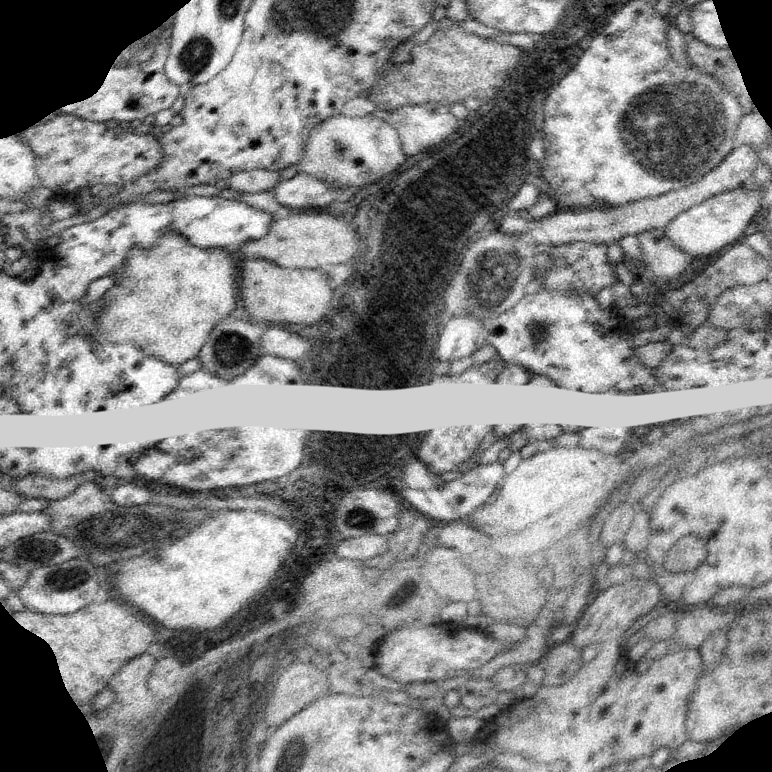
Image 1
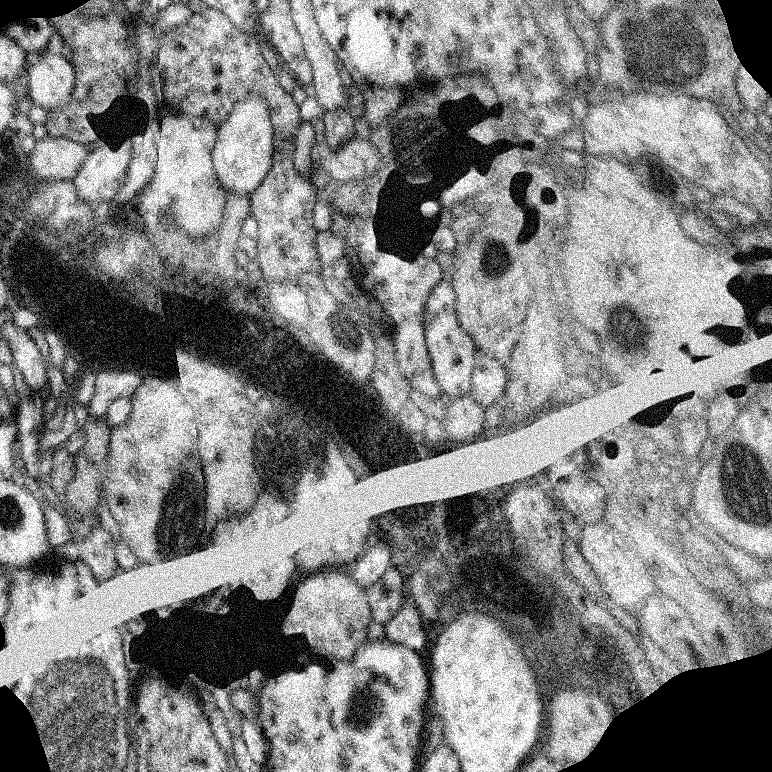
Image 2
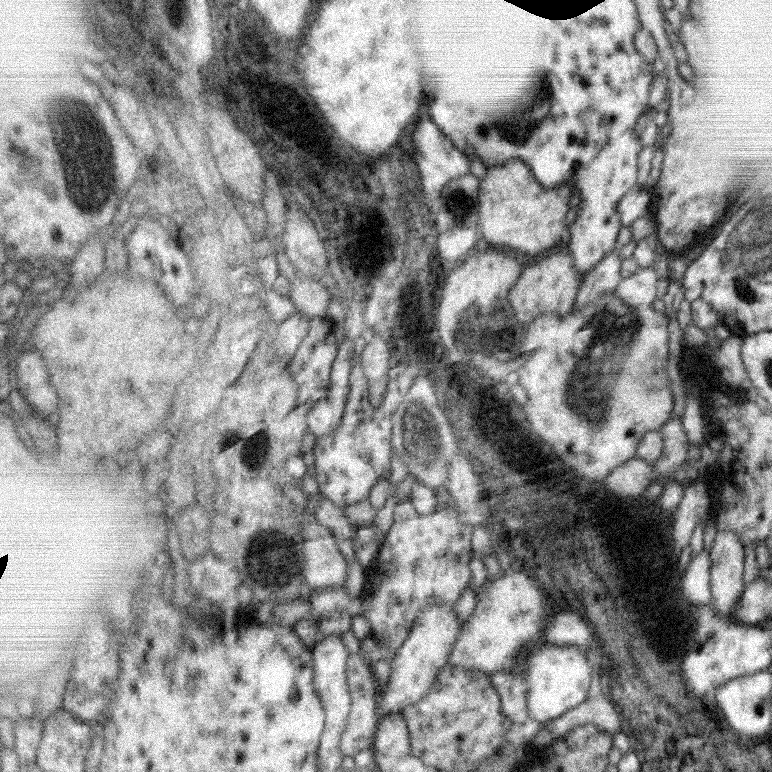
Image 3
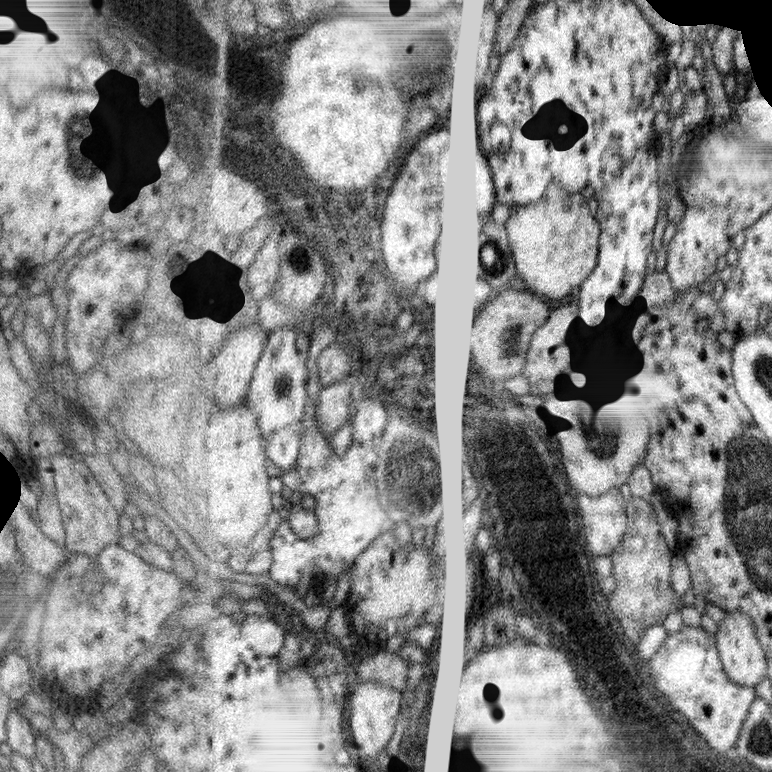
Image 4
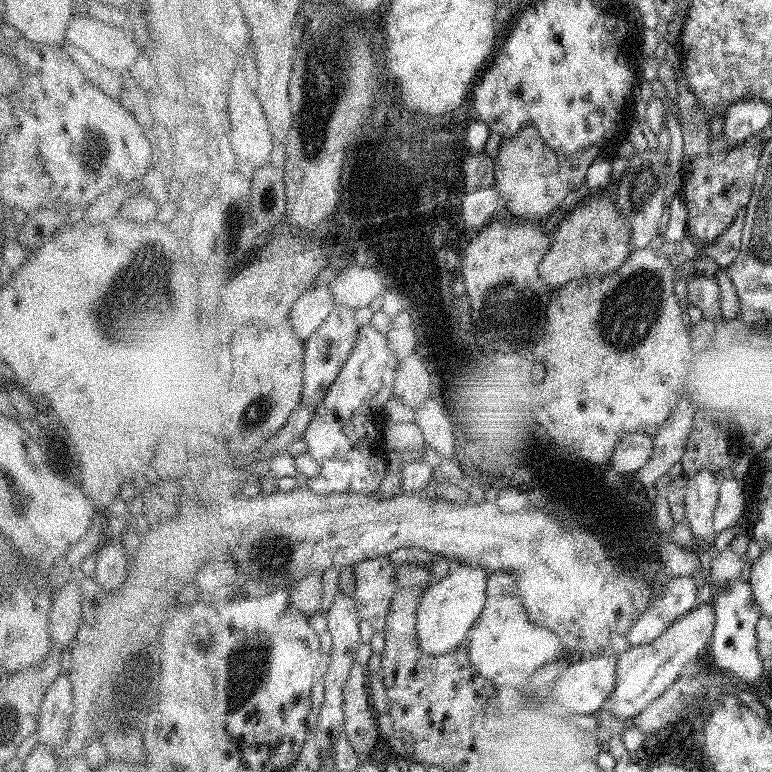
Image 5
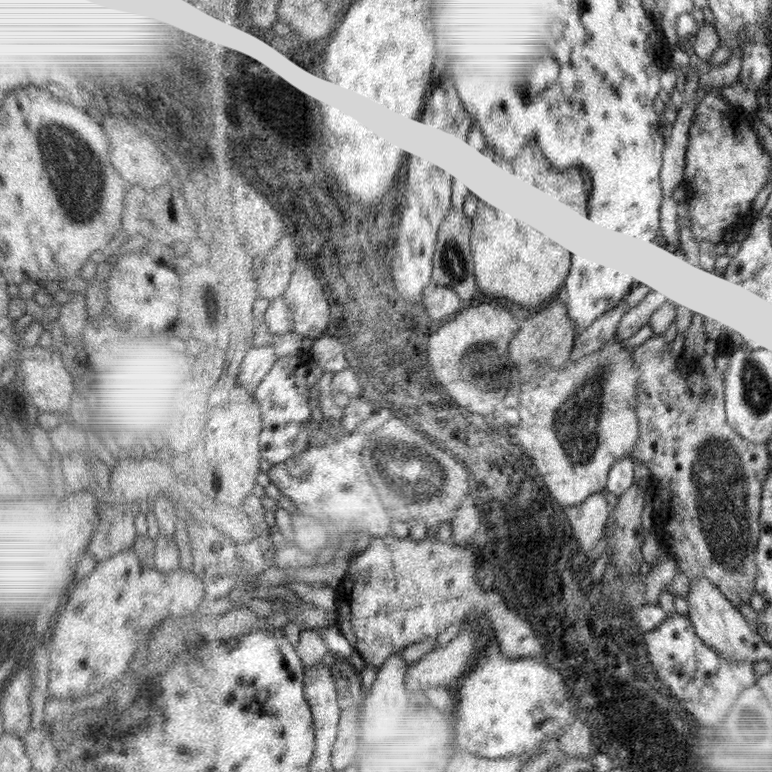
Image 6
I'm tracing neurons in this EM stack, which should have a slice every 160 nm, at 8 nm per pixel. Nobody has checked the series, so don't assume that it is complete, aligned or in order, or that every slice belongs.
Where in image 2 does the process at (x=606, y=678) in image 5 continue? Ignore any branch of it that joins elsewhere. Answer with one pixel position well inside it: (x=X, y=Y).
(x=103, y=171)

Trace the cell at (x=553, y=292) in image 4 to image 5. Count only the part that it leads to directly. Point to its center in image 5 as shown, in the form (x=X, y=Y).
(x=535, y=182)

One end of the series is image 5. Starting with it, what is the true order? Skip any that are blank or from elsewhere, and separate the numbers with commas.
5, 2, 3, 6, 4, 1

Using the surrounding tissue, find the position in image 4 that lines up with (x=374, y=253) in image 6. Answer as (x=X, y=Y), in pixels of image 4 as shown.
(x=376, y=214)

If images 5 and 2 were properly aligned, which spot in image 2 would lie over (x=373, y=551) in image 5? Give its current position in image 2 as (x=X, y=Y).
(x=325, y=191)

